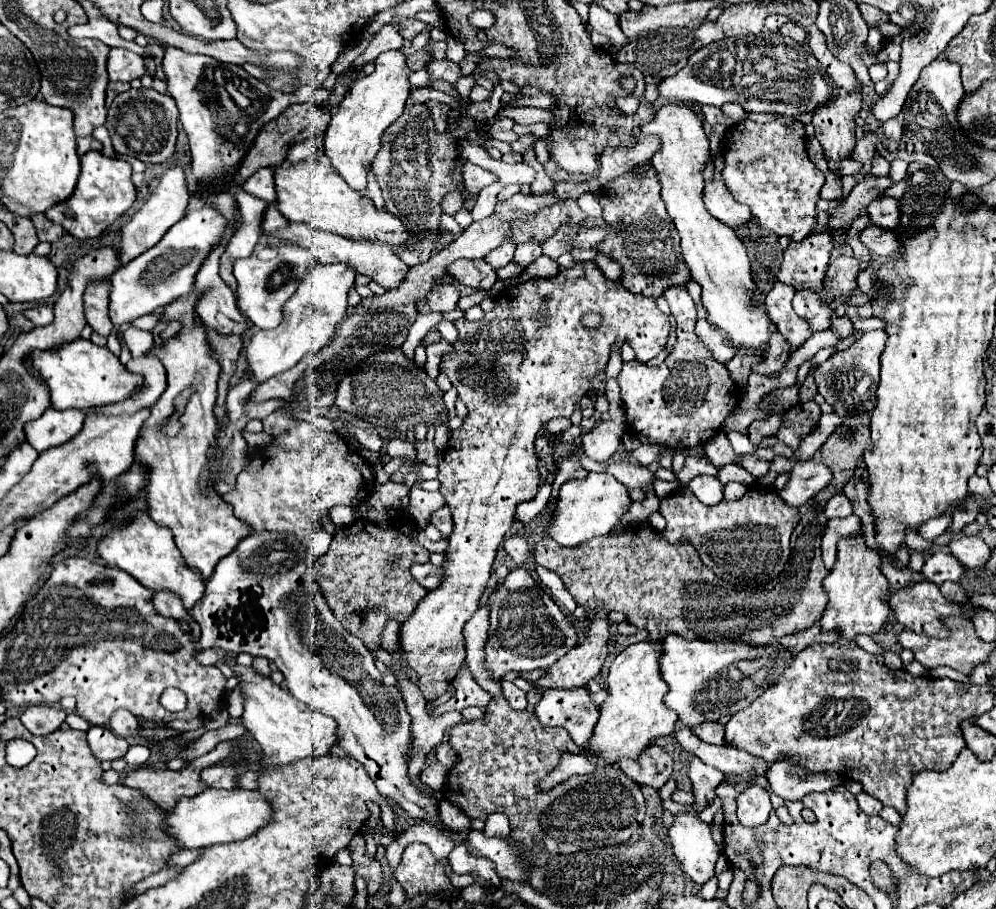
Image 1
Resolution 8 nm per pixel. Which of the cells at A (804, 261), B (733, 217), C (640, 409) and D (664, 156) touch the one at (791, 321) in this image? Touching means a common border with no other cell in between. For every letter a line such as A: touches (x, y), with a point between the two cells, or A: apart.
A: touches (787, 284)
B: apart
C: apart
D: touches (766, 312)

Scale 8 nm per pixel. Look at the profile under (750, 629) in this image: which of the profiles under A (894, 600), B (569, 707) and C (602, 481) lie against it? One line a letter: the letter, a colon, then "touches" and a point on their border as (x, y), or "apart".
A: apart
B: apart
C: touches (574, 546)

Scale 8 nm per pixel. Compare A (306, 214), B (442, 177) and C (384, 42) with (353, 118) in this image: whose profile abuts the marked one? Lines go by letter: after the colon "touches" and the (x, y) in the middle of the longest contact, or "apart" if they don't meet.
A: touches (342, 178)
B: touches (386, 128)
C: touches (386, 51)

